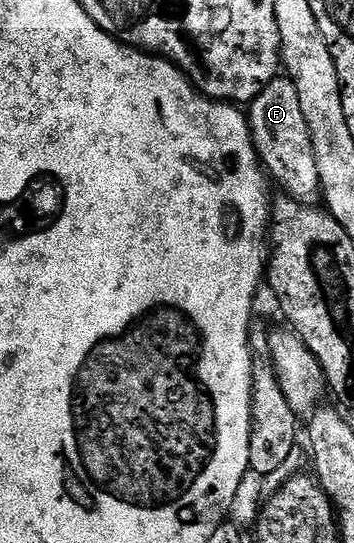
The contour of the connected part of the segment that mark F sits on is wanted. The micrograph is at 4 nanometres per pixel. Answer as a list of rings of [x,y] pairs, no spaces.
[[[278,75],[250,103],[246,113],[252,127],[252,141],[256,145],[256,156],[260,158],[265,170],[281,185],[289,196],[297,199],[312,199],[321,192],[318,159],[312,142],[312,132],[302,111],[302,99],[298,99],[298,87],[295,80],[287,75]]]

